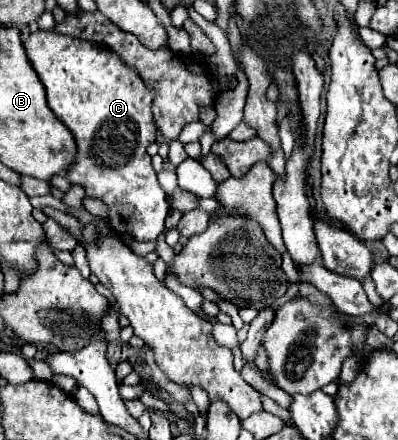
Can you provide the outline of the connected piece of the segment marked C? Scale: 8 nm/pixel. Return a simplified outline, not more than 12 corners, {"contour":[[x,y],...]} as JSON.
{"contour":[[106,46],[24,48],[76,140],[66,178],[116,234],[170,210],[146,152],[156,92]]}

